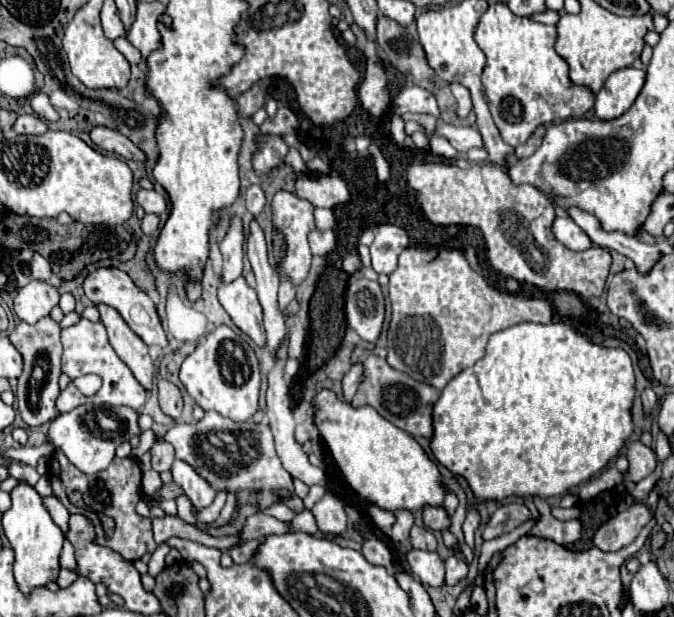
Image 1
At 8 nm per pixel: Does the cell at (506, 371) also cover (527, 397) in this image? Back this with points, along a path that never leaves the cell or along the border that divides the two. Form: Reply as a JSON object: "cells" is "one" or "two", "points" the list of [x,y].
{"cells":"one","points":[[515,394],[524,400]]}

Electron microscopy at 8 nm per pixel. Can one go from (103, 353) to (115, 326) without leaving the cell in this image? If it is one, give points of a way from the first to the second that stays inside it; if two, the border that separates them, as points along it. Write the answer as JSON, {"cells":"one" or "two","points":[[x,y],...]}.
{"cells":"two","points":[[100,321],[105,325],[113,350],[129,367],[129,370],[141,383],[141,386],[148,391]]}

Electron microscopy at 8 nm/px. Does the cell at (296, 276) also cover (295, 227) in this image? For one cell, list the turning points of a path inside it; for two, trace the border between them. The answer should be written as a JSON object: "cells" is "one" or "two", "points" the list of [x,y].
{"cells":"one","points":[[301,230]]}

